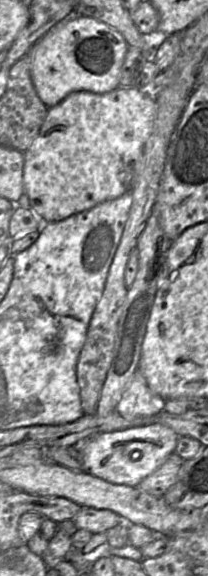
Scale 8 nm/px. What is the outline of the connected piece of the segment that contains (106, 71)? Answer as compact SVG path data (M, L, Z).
M71 16L60 21L27 53L31 58L31 78L38 97L51 108L71 92L103 94L116 89L128 47L120 32L94 18Z

